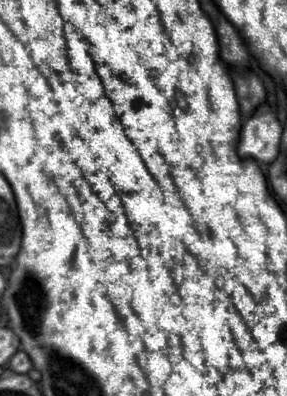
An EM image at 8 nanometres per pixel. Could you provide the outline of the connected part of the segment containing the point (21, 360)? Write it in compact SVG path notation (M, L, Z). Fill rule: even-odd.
M17 350L13 354L13 358L9 360L9 368L15 370L15 372L19 372L19 374L27 374L33 368L33 362L29 360L29 356L23 350Z

